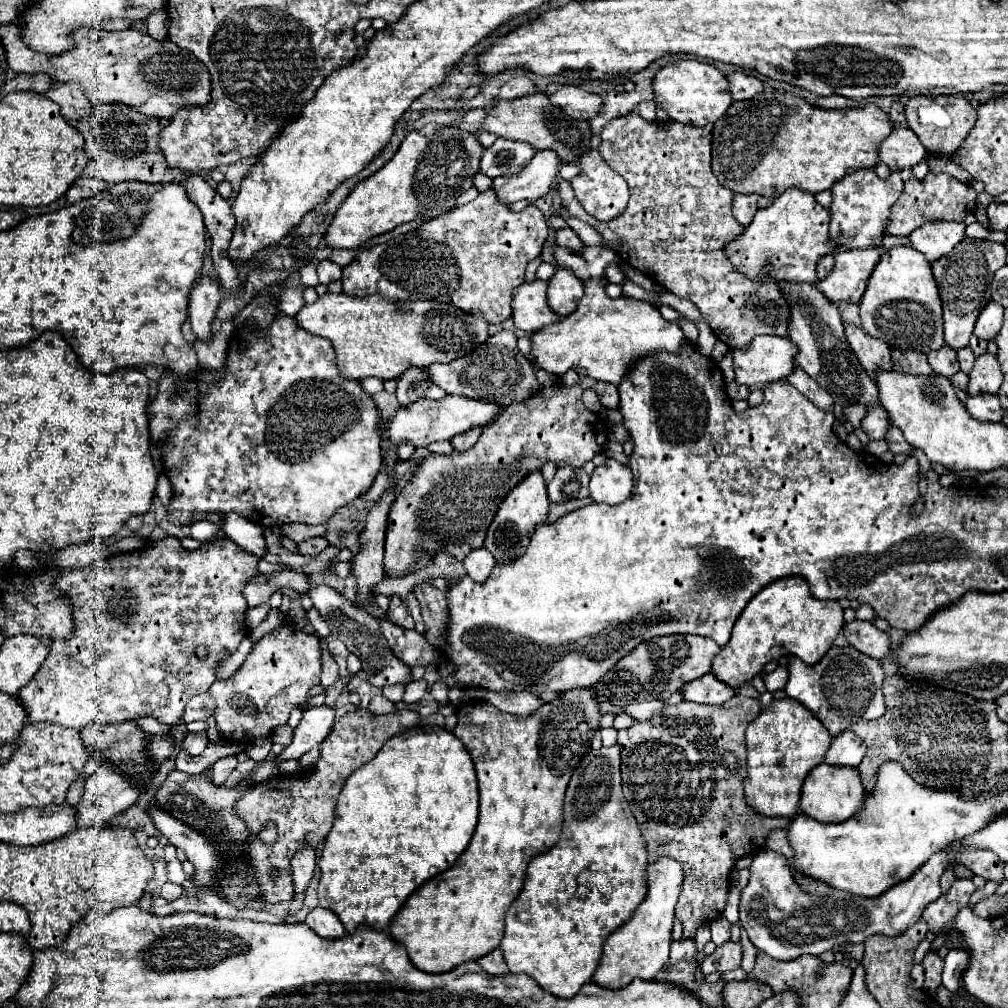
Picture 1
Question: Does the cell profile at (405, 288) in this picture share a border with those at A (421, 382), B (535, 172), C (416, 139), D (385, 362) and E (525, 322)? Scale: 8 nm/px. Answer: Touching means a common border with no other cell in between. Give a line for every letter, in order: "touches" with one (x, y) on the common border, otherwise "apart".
A: apart
B: touches (498, 197)
C: touches (442, 214)
D: touches (418, 300)
E: touches (511, 298)

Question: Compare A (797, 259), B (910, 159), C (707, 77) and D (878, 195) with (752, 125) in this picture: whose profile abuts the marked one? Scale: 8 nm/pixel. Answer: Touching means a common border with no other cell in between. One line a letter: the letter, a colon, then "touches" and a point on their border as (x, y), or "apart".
A: touches (795, 188)
B: touches (883, 140)
C: touches (723, 113)
D: touches (850, 174)

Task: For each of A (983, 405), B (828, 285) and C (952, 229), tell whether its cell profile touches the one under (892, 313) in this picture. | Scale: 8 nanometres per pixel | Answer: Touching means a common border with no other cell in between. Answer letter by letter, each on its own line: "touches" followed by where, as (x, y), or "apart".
A: apart
B: touches (870, 274)
C: touches (921, 253)

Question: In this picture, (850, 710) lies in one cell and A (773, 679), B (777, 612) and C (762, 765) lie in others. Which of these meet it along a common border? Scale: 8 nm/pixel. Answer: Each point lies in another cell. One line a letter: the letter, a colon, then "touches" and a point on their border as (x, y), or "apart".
A: touches (787, 677)
B: touches (811, 664)
C: touches (812, 713)

